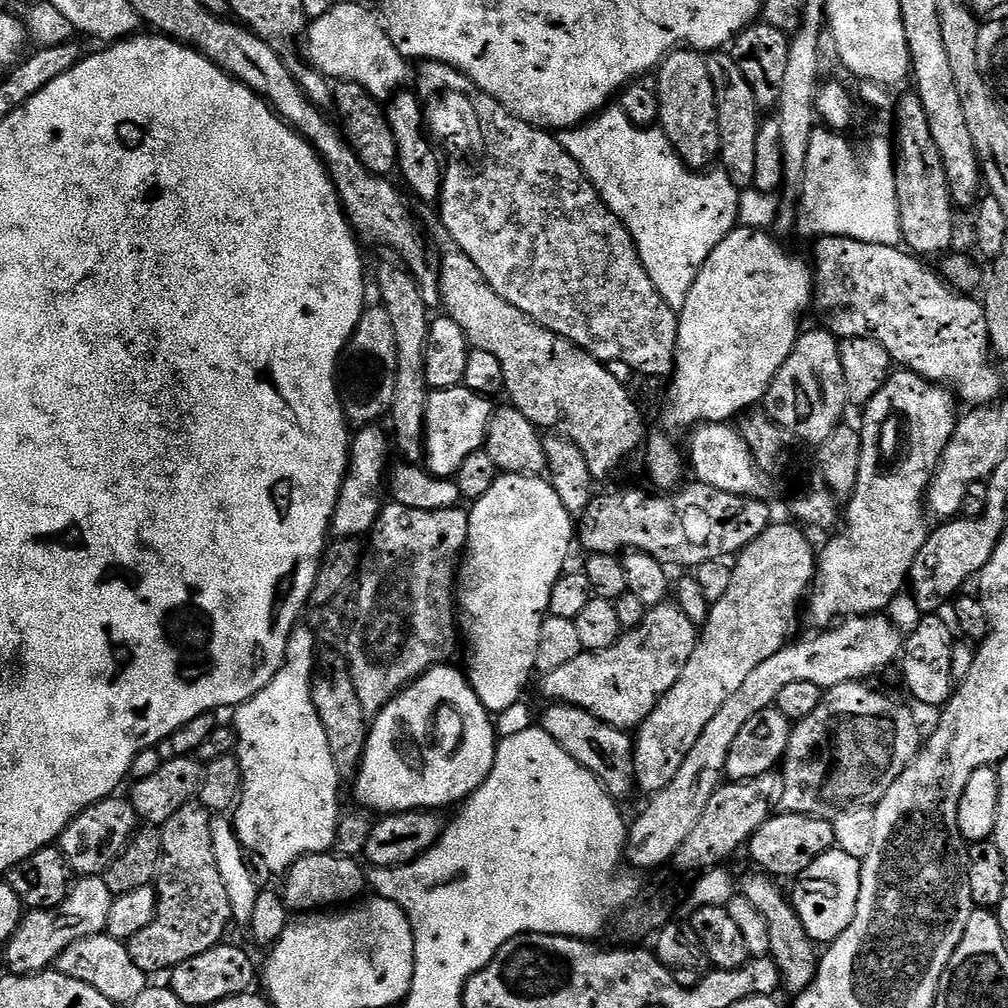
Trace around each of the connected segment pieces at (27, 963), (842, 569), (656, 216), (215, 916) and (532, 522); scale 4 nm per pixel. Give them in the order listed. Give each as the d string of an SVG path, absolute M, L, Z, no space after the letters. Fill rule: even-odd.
M86 876L77 879L66 899L56 908L29 911L6 945L7 971L14 976L30 976L51 969L62 952L76 940L101 935L108 927L113 894L103 878Z
M896 370L888 377L882 390L878 390L878 394L874 394L874 398L870 398L870 402L863 405L864 417L861 418L860 424L858 423L862 462L858 470L856 491L846 504L848 525L845 526L844 532L837 531L832 537L837 536L824 549L819 549L816 575L806 600L806 612L808 608L808 620L813 624L813 629L827 630L841 618L883 613L884 607L903 588L905 591L909 583L908 571L912 569L914 558L918 558L918 550L922 550L930 531L930 524L924 521L928 485L936 475L936 467L940 465L942 454L956 429L958 411L956 412L955 403L957 404L957 401L949 389L931 384L929 380L924 380L913 372ZM895 412L904 416L905 422L908 423L908 457L901 468L883 476L880 473L880 431Z
M609 106L595 118L582 123L577 128L569 128L559 133L560 144L580 164L580 169L588 176L588 181L596 188L596 193L606 202L606 206L626 226L636 243L642 266L654 282L654 290L662 294L666 306L677 310L686 306L690 286L698 278L706 258L714 254L714 246L722 242L738 224L738 198L741 189L730 182L723 170L692 171L680 160L674 146L667 140L659 126L640 128L618 106Z
M193 802L182 806L173 814L162 826L164 833L164 859L163 863L168 864L206 864L208 867L208 877L204 876L172 876L168 884L172 887L172 896L176 901L173 904L161 903L158 908L159 918L150 922L146 930L134 934L134 938L126 941L130 950L130 958L138 966L138 970L149 974L155 972L167 973L176 968L182 962L210 950L214 945L221 943L225 939L224 931L232 920L232 910L228 906L226 898L226 886L222 886L222 874L218 874L218 862L214 862L214 846L212 845L212 822L214 816L203 804ZM187 900L205 900L208 904L187 904Z
M507 474L497 475L494 486L482 494L482 498L471 505L468 512L468 542L466 551L462 556L462 563L458 568L456 581L456 599L458 601L458 632L462 637L462 648L468 651L468 668L466 675L472 684L474 694L482 702L482 706L490 714L496 712L508 712L520 700L528 679L536 672L536 659L538 658L538 634L542 630L542 622L546 618L548 603L550 602L550 590L554 590L554 582L558 582L566 571L564 563L568 560L568 551L574 548L574 516L569 513L558 494L553 490L547 479L540 476L510 476Z

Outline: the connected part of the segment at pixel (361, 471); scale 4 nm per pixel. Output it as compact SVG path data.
M379 423L361 427L351 439L348 458L348 473L344 475L342 490L338 494L336 509L332 515L331 535L336 538L364 538L371 533L376 519L384 511L386 503L386 469L390 436L380 429Z

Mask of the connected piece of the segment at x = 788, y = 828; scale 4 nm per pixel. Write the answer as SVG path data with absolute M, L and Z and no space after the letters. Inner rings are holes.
M784 812L769 816L766 823L748 841L746 852L752 855L752 860L756 863L753 865L769 877L795 878L801 876L822 854L829 852L835 842L832 821L824 819L823 815L803 816L797 812Z

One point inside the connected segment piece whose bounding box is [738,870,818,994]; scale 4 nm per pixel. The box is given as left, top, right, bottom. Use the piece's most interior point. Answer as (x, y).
(794, 953)

